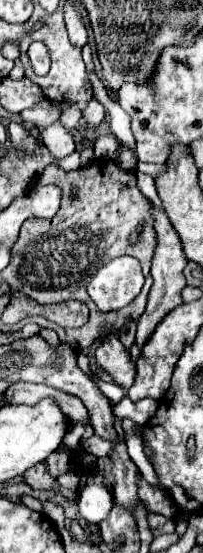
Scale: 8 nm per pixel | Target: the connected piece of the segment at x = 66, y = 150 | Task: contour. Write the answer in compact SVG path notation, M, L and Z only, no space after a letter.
M59 121L49 125L41 137L55 159L65 158L75 151L74 137Z

